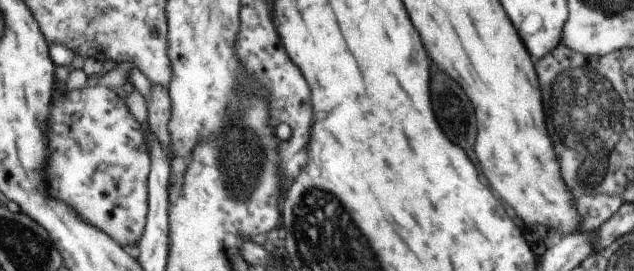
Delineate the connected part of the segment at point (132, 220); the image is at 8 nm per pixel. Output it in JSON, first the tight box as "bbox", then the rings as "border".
{"bbox":[48,83,150,246],"border":[[[98,83],[93,87],[77,88],[61,93],[59,100],[52,105],[50,165],[48,184],[50,193],[66,202],[81,215],[81,218],[105,231],[119,246],[135,245],[142,237],[148,209],[146,180],[150,158],[141,125],[131,115],[125,101],[117,98],[115,90]]]}

